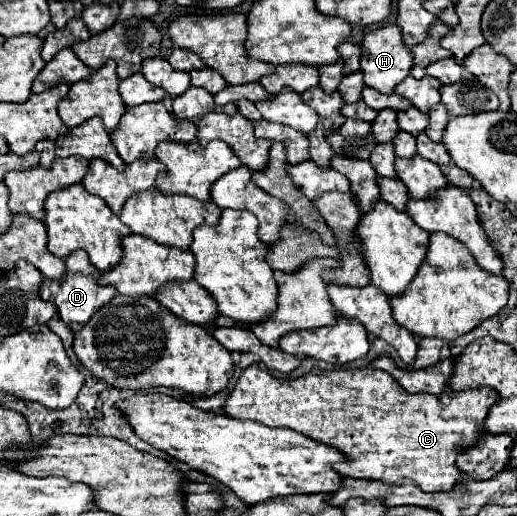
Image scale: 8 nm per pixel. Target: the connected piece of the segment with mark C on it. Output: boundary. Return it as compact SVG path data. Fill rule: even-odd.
M251 364L243 370L239 382L233 388L225 402L227 416L241 420L255 420L269 428L291 428L317 442L335 446L347 456L347 462L337 466L337 472L351 478L381 480L385 484L401 484L403 480L413 480L423 492L453 490L457 482L465 476L455 464L457 456L467 448L477 446L479 438L485 436L483 422L489 408L499 402L499 394L493 388L473 388L473 390L445 390L445 394L409 394L401 390L395 378L377 368L363 370L331 370L321 372L313 368L309 374L295 380L279 380L269 372L261 370L257 364Z

